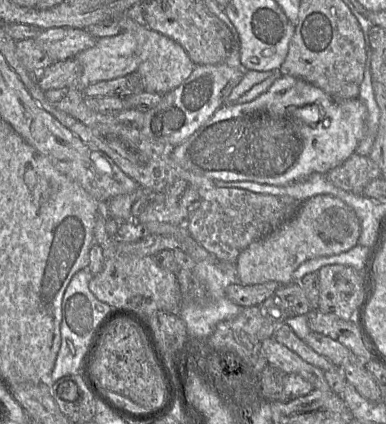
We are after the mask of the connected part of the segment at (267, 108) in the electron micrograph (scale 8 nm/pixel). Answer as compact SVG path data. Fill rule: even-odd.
M282 75L256 99L223 105L194 134L175 147L173 160L181 168L214 181L250 181L288 185L313 173L326 174L351 156L365 134L367 108L359 98L336 101L300 78Z

